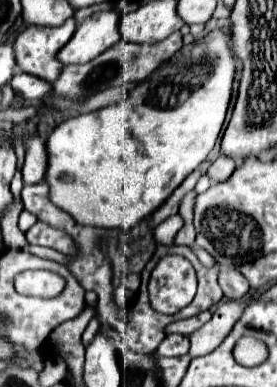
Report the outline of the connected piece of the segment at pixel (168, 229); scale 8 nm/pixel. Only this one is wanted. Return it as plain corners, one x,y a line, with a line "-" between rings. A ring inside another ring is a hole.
180,213
176,215
170,215
166,221
162,221
160,225
154,228
153,234
157,234
157,242
162,243
162,245
170,245
174,235
182,229
184,225
184,219
180,217

